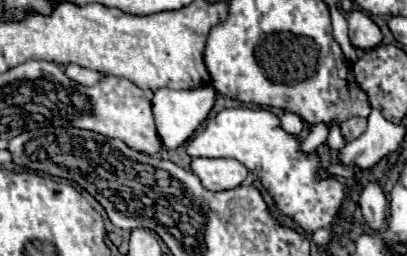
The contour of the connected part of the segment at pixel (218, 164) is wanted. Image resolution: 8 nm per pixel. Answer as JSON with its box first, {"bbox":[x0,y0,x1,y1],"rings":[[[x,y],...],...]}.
{"bbox":[191,159,247,191],"rings":[[[191,159],[191,171],[201,179],[209,191],[235,189],[247,177],[247,169],[237,159]]]}

